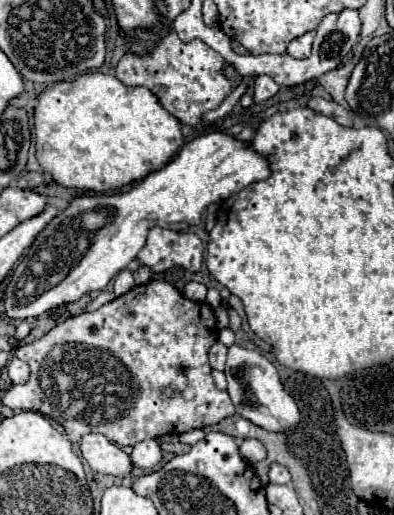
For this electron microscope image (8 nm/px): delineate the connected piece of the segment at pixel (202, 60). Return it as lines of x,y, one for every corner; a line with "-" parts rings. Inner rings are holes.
170,28
152,52
144,56
126,54
116,66
116,78
132,88
148,88
154,92
162,108
166,108
182,124
194,126
200,122
204,112
218,108
222,100
232,92
232,84
224,76
224,64
224,58
202,40
182,42

